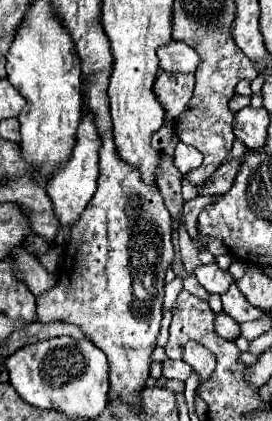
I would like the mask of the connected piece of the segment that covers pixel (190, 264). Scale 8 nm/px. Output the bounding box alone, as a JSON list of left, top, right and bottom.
[178,224,214,276]

